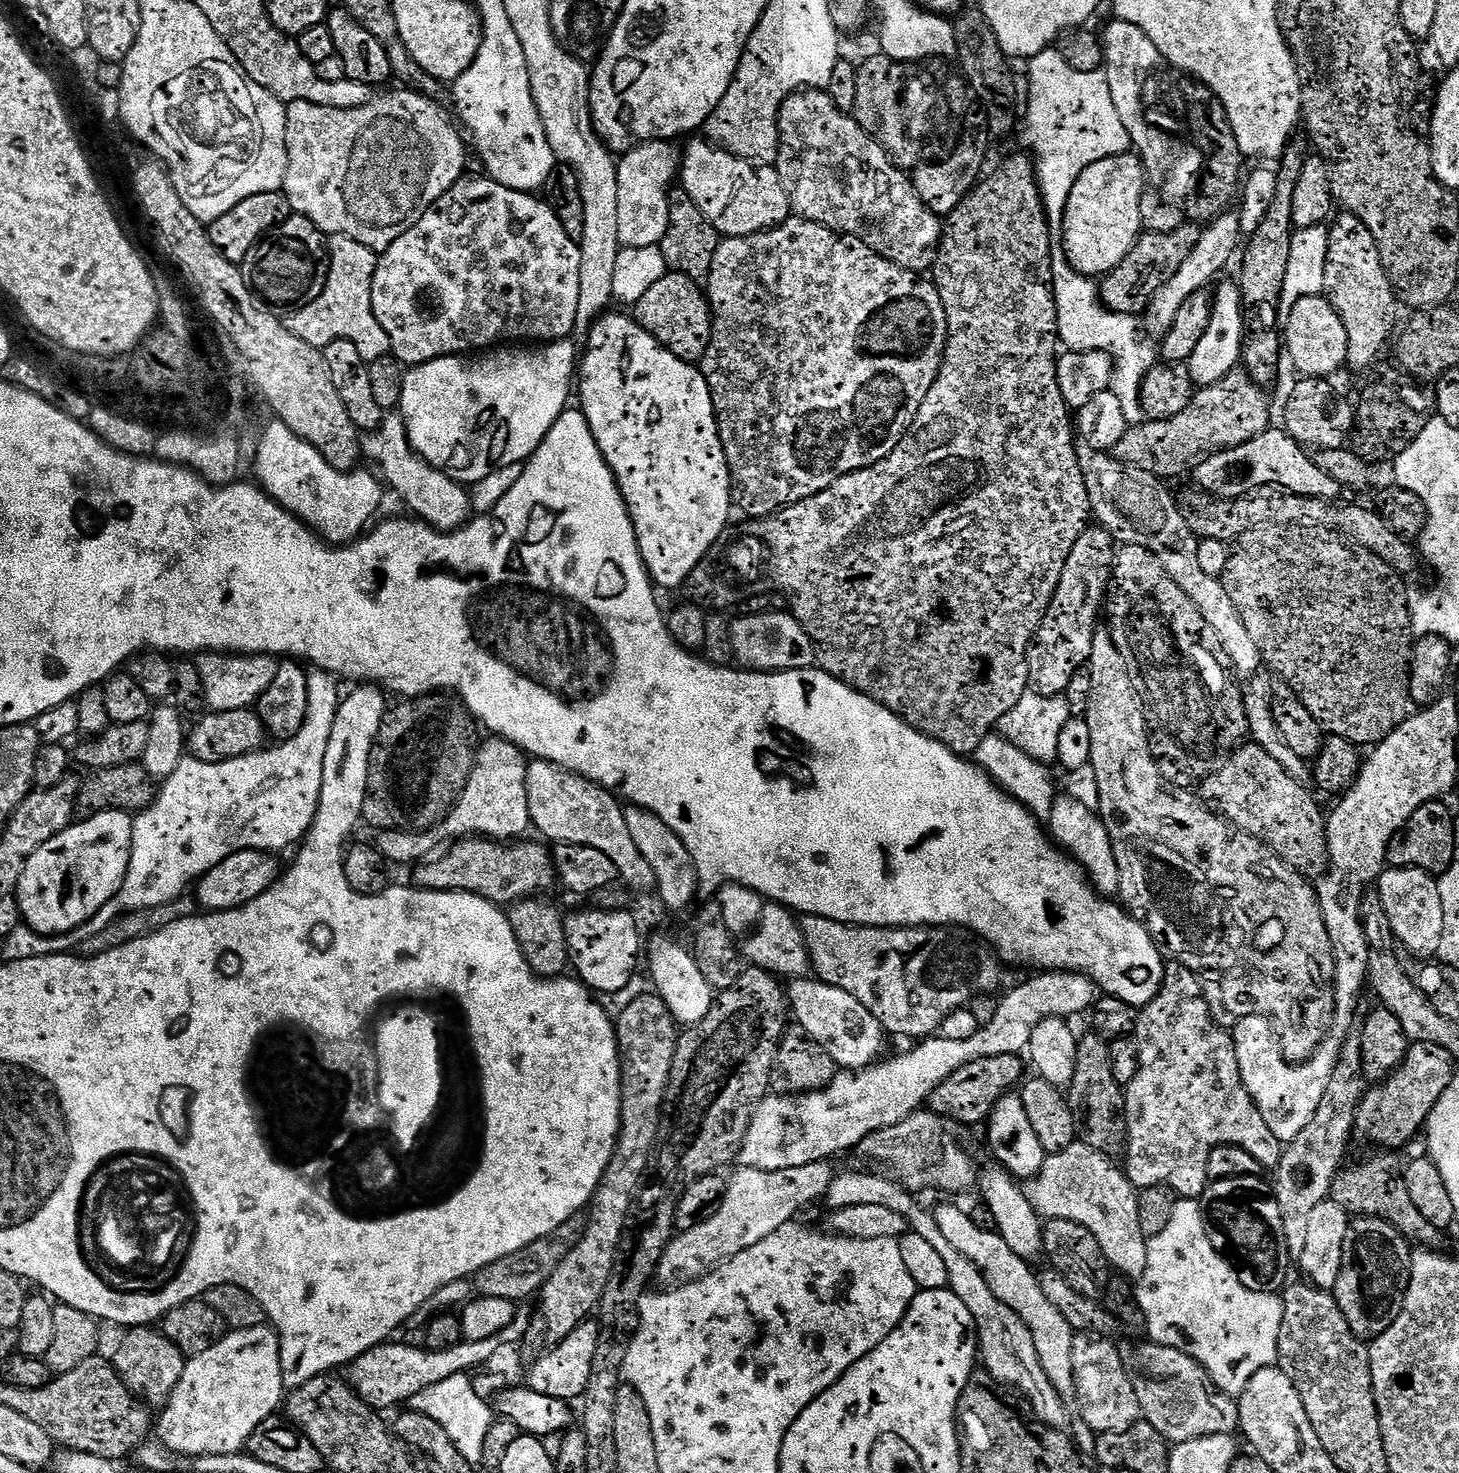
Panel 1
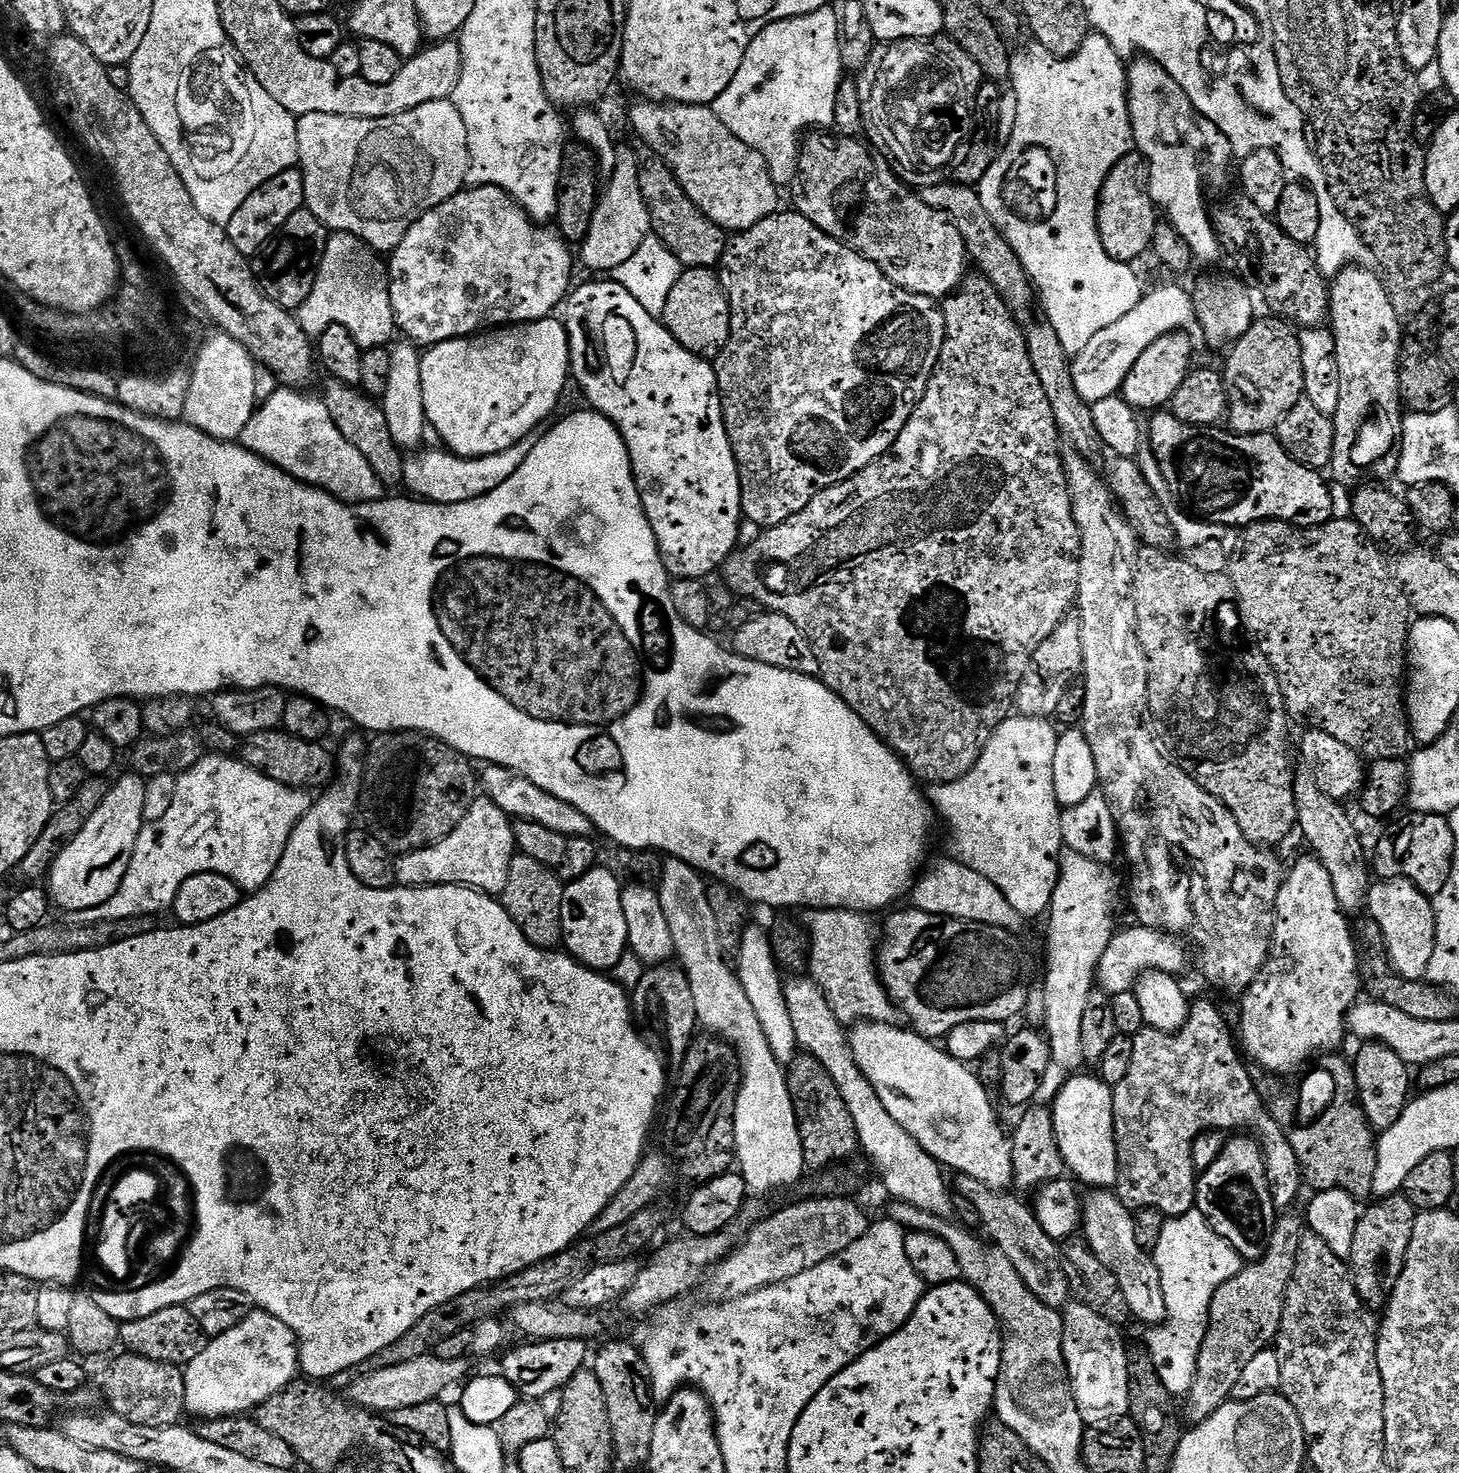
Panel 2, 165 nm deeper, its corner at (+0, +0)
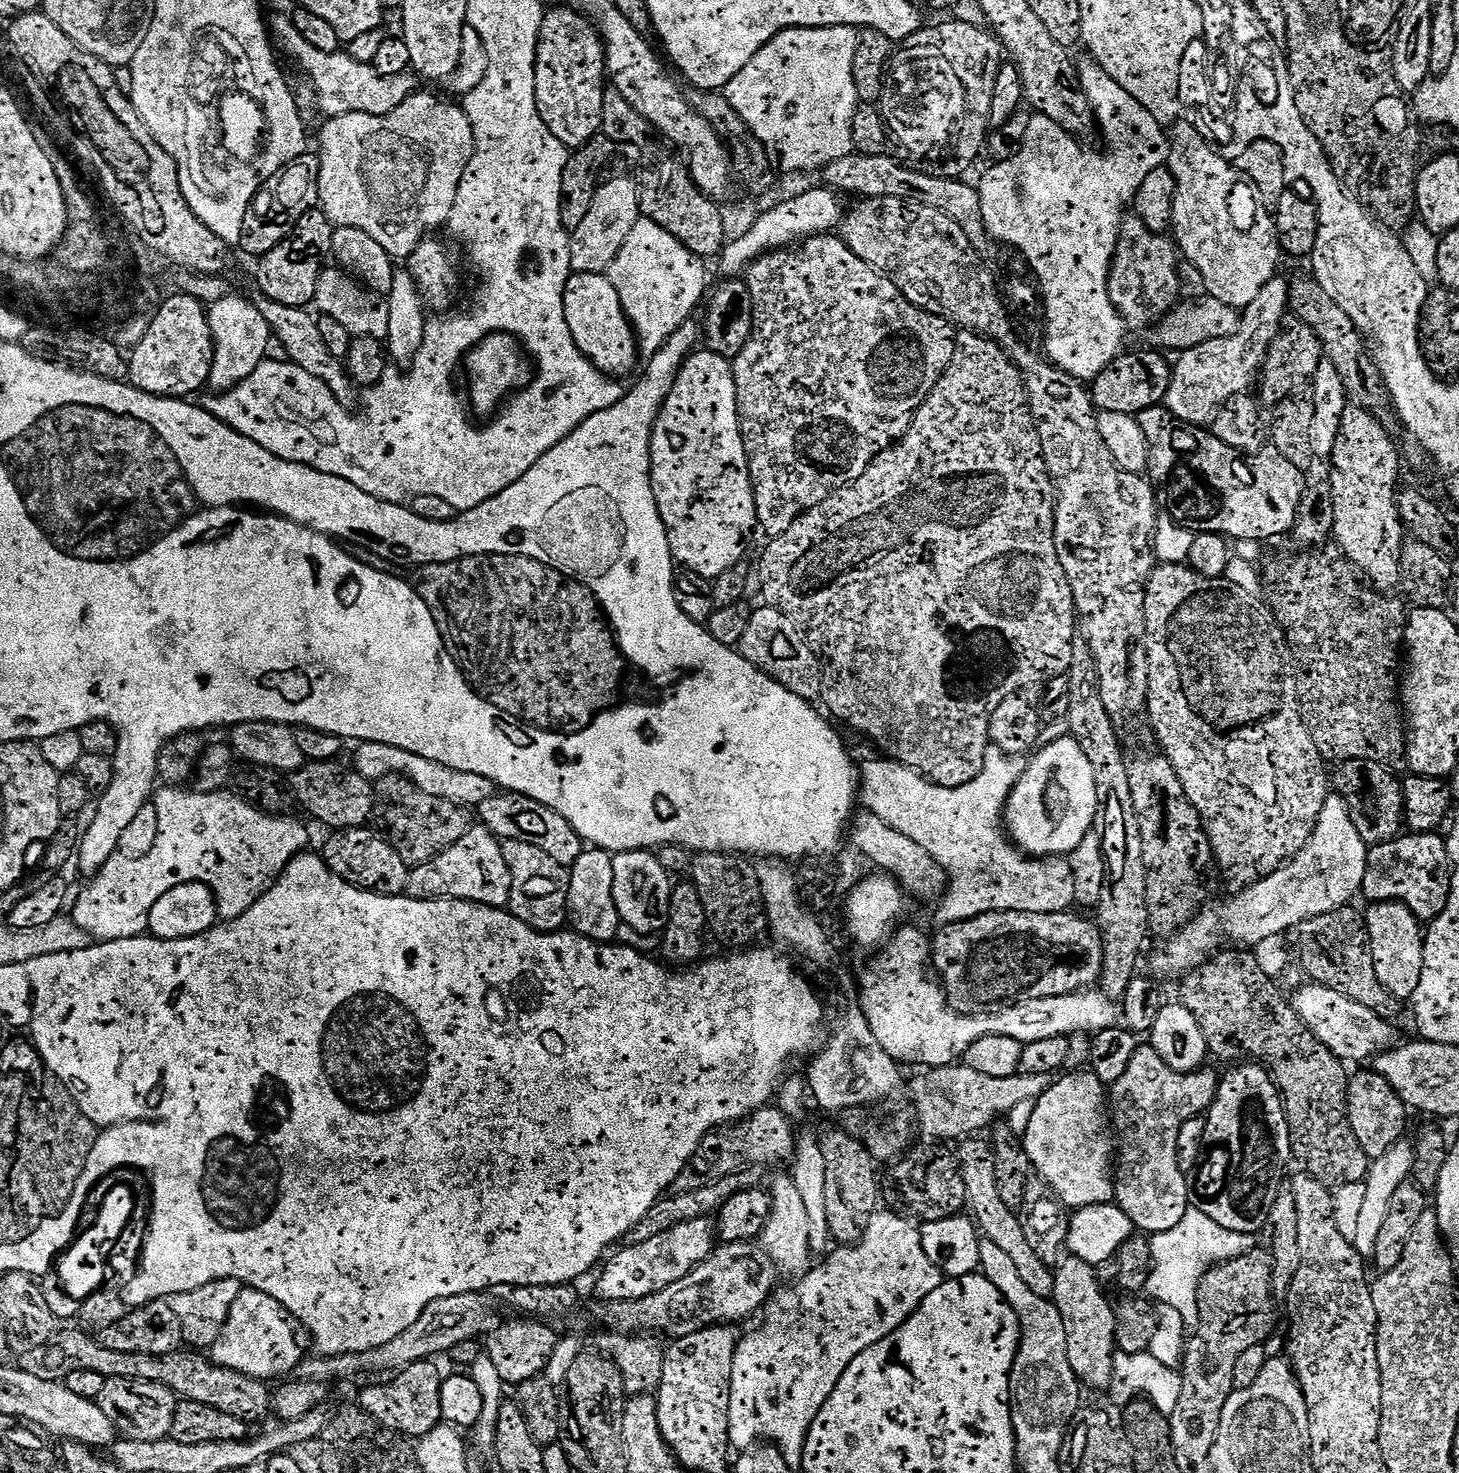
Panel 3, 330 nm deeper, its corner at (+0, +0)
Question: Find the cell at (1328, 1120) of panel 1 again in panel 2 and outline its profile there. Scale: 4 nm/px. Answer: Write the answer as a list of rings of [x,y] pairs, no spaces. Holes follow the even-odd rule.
[[[1284,1214],[1272,1227],[1268,1249],[1260,1260],[1245,1263],[1239,1274],[1230,1278],[1214,1294],[1208,1311],[1208,1329],[1196,1358],[1196,1373],[1186,1399],[1182,1416],[1189,1425],[1206,1422],[1214,1410],[1232,1399],[1232,1391],[1242,1378],[1242,1370],[1254,1358],[1265,1351],[1280,1332],[1284,1292],[1294,1274],[1294,1262],[1298,1258],[1298,1246],[1302,1235],[1302,1220]]]

